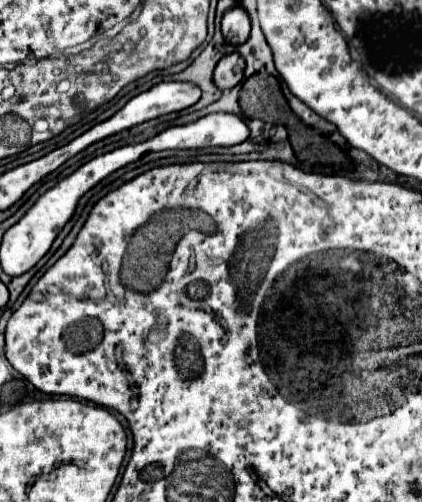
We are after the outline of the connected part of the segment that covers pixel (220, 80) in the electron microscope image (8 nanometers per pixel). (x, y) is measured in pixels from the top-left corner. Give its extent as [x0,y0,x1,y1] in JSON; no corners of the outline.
[213,53,245,91]

